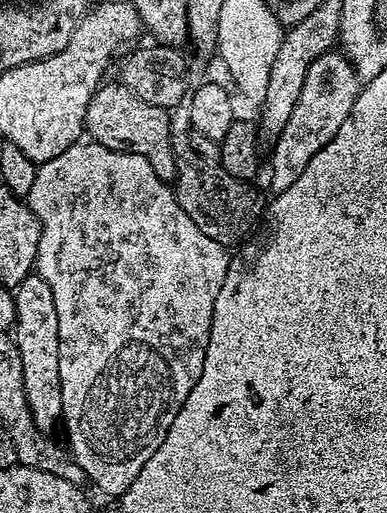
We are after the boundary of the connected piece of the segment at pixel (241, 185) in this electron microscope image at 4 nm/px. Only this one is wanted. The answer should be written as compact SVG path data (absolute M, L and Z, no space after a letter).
M185 98L170 110L170 134L176 170L174 181L176 200L207 237L214 237L219 244L233 246L232 244L240 241L253 228L260 216L263 217L266 199L264 200L251 181L236 179L232 174L226 173L219 164L202 158L191 146L189 136L191 127L190 99Z

